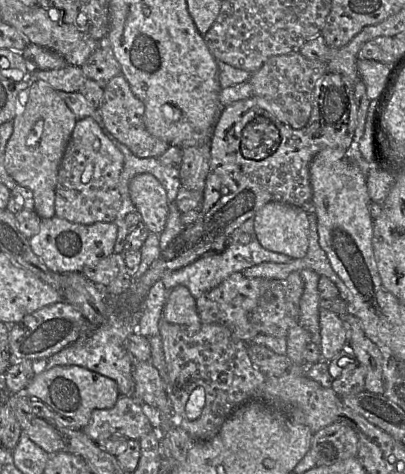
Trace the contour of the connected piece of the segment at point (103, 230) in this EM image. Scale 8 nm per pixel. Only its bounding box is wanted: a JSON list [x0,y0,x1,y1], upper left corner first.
[29,216,118,272]

